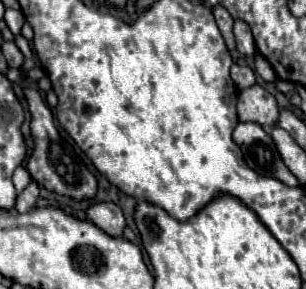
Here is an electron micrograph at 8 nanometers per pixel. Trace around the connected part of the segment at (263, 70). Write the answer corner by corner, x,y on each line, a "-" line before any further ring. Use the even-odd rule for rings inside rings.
256,53
256,71
258,71
258,75
260,75
264,81
268,81
268,83
274,83
274,81
276,81
274,69
270,67
270,63
268,63
260,53

